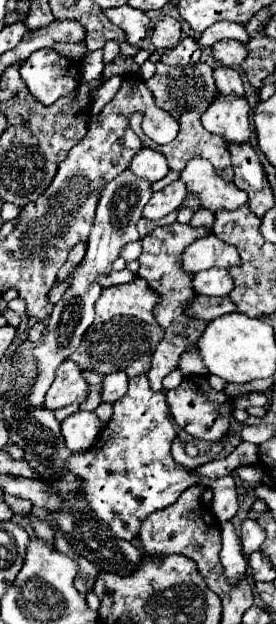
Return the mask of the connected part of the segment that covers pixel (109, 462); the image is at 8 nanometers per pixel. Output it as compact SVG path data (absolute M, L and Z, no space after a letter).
M146 375L132 377L128 393L114 403L114 415L102 429L100 439L84 453L70 455L64 461L64 471L74 473L84 481L82 493L90 509L110 525L112 533L124 541L134 541L140 523L162 507L174 503L188 487L198 485L202 477L220 479L234 471L238 465L258 461L258 445L240 443L228 457L208 461L190 473L184 465L172 459L170 447L176 439L176 429L168 419L168 403L164 393L156 393L148 385Z

